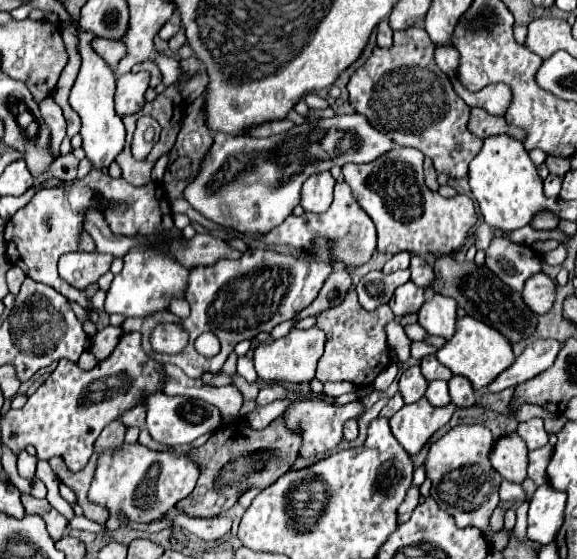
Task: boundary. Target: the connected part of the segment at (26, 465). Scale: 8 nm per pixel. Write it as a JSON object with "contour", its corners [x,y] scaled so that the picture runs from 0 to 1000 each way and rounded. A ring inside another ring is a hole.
{"contour":[[[36,805],[29,812],[29,841],[40,855],[57,855],[61,852],[61,834],[64,834],[64,819],[47,812],[43,805]]]}

